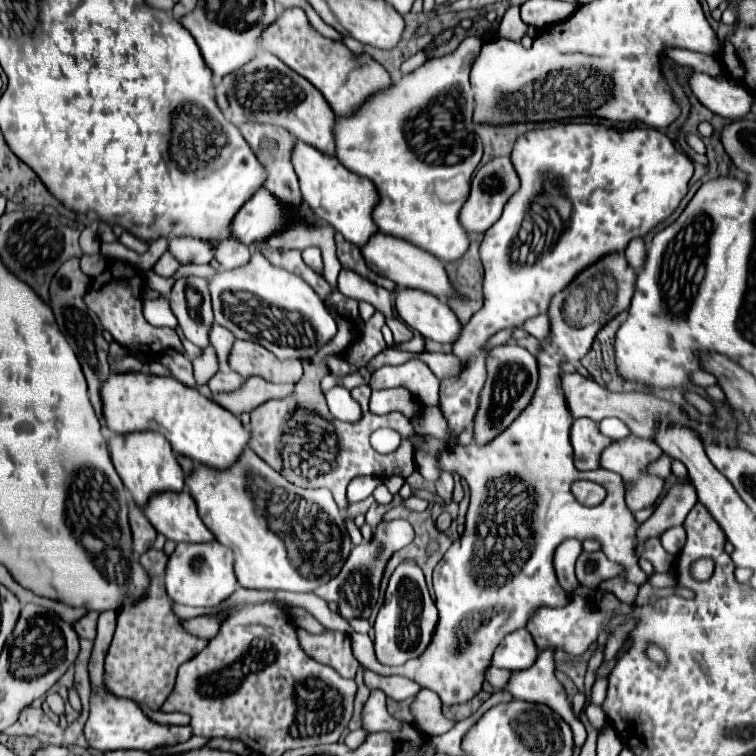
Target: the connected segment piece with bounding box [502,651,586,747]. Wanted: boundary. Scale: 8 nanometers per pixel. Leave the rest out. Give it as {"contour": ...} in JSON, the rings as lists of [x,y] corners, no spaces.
{"contour":[[[542,651],[536,659],[536,663],[530,667],[530,669],[524,669],[524,671],[514,671],[508,679],[508,683],[502,687],[502,691],[510,693],[512,699],[522,699],[522,701],[532,701],[532,703],[542,703],[542,705],[548,705],[552,707],[556,713],[560,713],[568,725],[572,727],[572,733],[574,733],[574,743],[576,747],[582,747],[584,741],[586,741],[586,727],[582,721],[578,721],[574,715],[572,715],[572,709],[570,709],[570,701],[566,699],[566,693],[564,693],[564,687],[560,685],[560,681],[556,679],[554,675],[554,651]]]}

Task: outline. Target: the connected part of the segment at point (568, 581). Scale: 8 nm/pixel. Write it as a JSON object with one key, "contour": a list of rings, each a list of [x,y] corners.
{"contour":[[[568,539],[568,541],[560,543],[560,547],[556,549],[554,569],[556,569],[562,589],[566,589],[566,593],[572,593],[580,585],[574,575],[574,565],[576,565],[576,559],[580,557],[580,553],[582,553],[582,543],[576,539]]]}

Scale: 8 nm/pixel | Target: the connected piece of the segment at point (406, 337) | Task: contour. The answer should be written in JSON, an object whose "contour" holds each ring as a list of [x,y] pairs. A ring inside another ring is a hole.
{"contour":[[[394,317],[392,321],[388,321],[388,327],[390,327],[392,333],[394,333],[394,341],[402,343],[402,341],[410,341],[410,339],[412,339],[412,331],[410,331],[398,317]]]}

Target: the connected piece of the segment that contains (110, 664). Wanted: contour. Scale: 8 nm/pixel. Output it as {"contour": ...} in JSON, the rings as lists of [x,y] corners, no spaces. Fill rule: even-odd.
{"contour":[[[152,549],[140,555],[140,565],[150,577],[146,593],[136,599],[132,605],[124,605],[118,613],[118,627],[110,643],[108,655],[104,659],[104,687],[116,697],[126,697],[136,703],[146,703],[150,709],[160,711],[168,695],[174,691],[178,667],[198,655],[208,641],[196,639],[178,623],[178,617],[172,613],[172,601],[164,591],[164,561],[152,561]]]}

